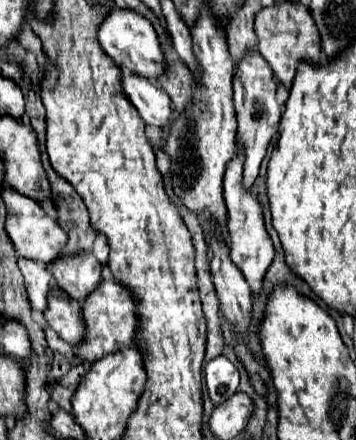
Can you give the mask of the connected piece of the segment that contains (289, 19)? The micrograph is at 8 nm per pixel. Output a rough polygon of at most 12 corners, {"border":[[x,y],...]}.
{"border":[[303,3],[255,17],[257,49],[277,81],[299,59],[319,63],[319,31]]}

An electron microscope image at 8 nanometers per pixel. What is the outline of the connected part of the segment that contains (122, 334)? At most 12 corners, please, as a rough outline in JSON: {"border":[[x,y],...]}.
{"border":[[103,281],[83,303],[85,345],[97,361],[137,341],[137,299]]}

